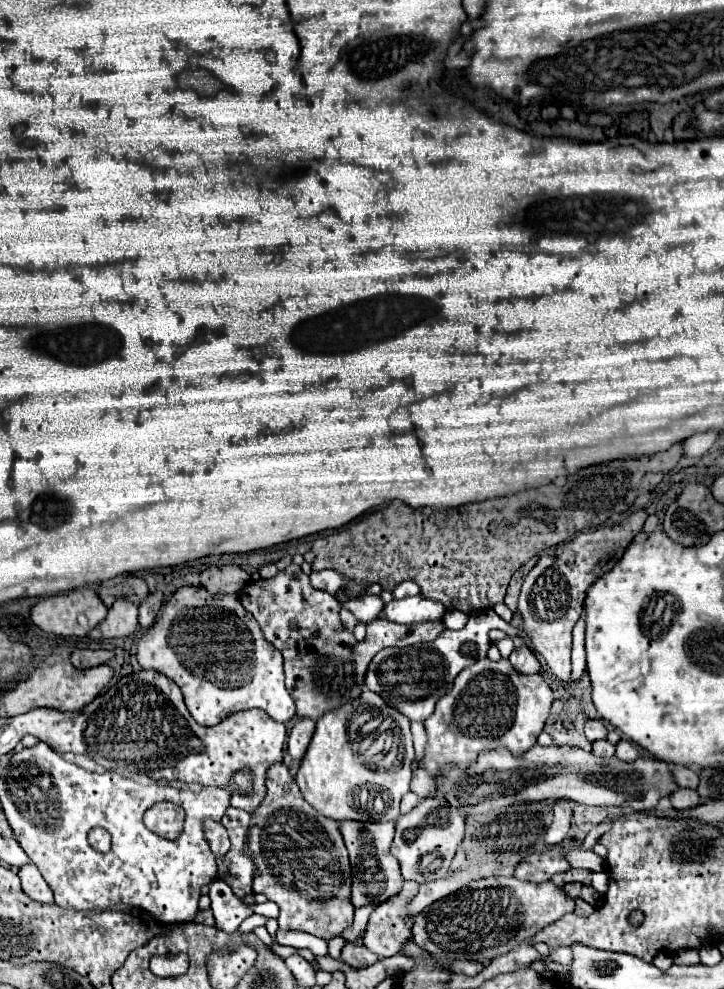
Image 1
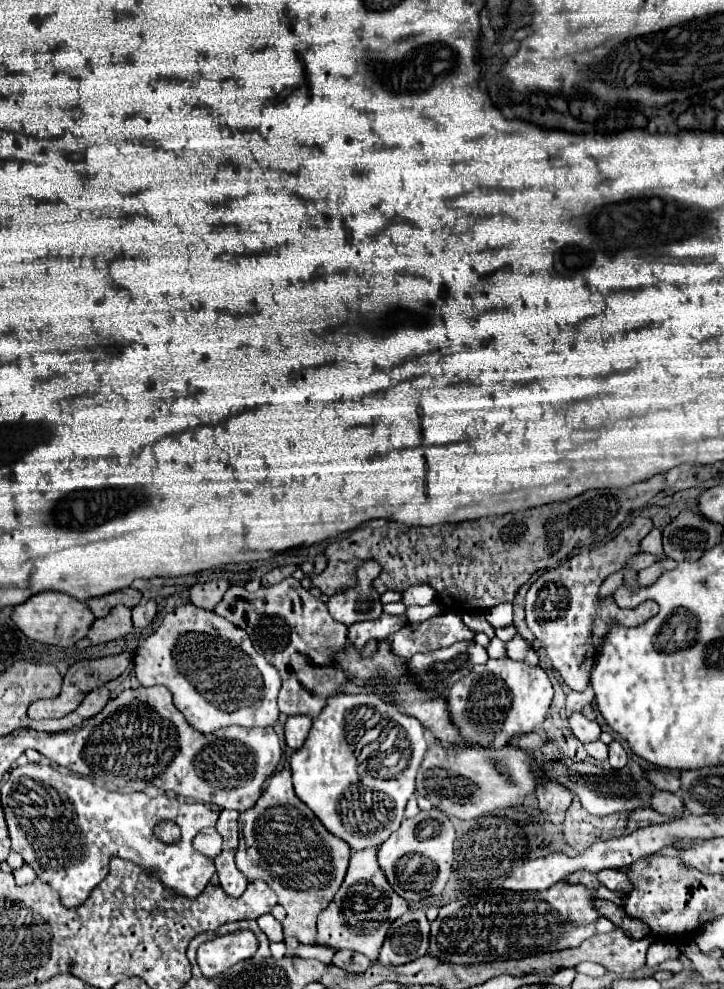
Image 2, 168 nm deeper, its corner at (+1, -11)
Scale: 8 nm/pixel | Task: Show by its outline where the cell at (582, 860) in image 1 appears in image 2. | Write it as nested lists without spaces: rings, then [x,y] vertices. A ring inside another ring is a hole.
[[[604,869],[598,873],[602,885],[606,885],[612,891],[622,891],[622,893],[630,893],[632,891],[632,883],[628,879],[628,875],[624,871],[616,871],[616,869]]]

